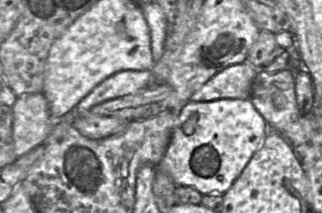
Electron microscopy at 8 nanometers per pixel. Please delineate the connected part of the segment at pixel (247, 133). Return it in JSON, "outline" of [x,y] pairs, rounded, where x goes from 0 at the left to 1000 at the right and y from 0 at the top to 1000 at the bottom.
{"outline":[[[780,465],[587,474],[556,521],[525,685],[494,779],[550,873],[606,878],[630,915],[696,911],[820,667],[839,596]]]}

